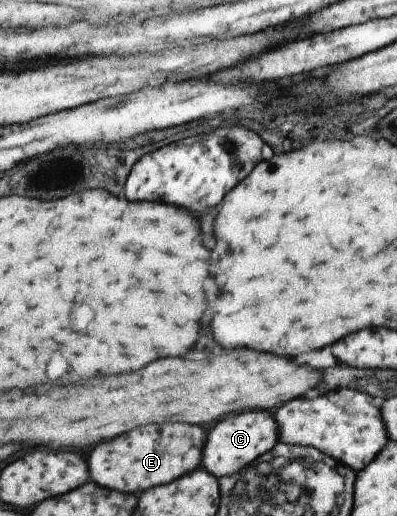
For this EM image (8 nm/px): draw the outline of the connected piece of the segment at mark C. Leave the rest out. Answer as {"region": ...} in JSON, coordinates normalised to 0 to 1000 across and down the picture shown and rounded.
{"region":[[[627,797],[602,808],[552,816],[521,843],[521,862],[511,870],[511,907],[549,928],[584,922],[655,890],[665,878],[680,876],[703,855],[705,839],[683,797]]]}

